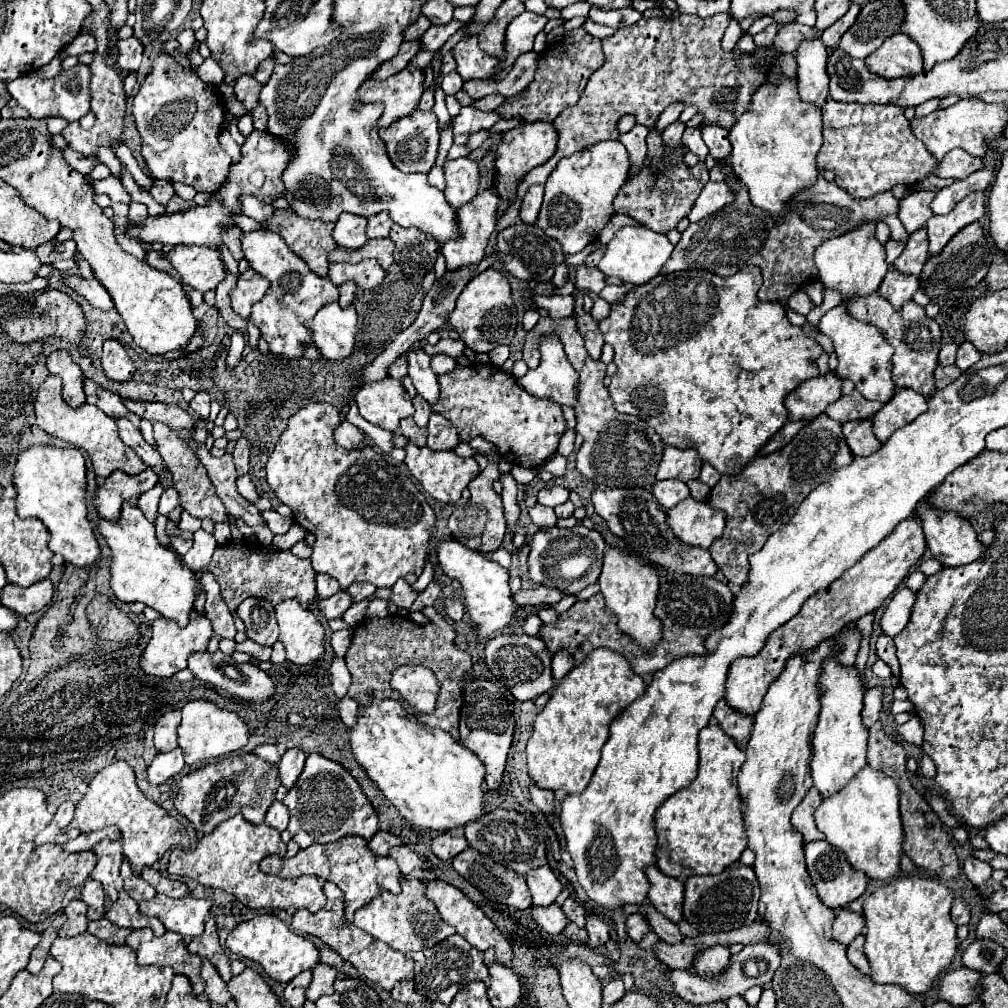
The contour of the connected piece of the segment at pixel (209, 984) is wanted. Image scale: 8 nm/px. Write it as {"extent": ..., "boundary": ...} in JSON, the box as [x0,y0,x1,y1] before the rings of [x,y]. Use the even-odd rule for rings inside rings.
{"extent":[202,959,232,1005],"boundary":[[[204,959],[202,963],[202,979],[206,981],[206,989],[204,989],[204,995],[208,1001],[216,1003],[216,1005],[226,1005],[232,997],[228,995],[228,989],[226,989],[226,983],[220,979],[218,971],[212,967],[210,961]]]}

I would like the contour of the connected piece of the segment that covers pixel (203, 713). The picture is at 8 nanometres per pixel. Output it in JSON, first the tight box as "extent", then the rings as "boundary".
{"extent":[178,701,248,765],"boundary":[[[190,701],[182,707],[182,725],[178,727],[178,745],[184,751],[186,765],[194,765],[204,759],[216,759],[232,751],[240,751],[248,741],[248,729],[244,721],[226,709],[206,701]]]}

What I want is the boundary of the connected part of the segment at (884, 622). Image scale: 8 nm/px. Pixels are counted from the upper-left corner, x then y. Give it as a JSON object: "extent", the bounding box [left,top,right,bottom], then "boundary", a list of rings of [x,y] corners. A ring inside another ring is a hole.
{"extent":[880,587,916,637],"boundary":[[[900,587],[894,593],[894,597],[890,599],[890,603],[880,619],[880,627],[882,627],[884,635],[896,637],[904,629],[904,625],[908,625],[914,601],[916,601],[916,593],[910,591],[908,587]]]}

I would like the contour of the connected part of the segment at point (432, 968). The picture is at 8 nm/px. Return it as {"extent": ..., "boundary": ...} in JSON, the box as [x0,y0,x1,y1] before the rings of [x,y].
{"extent":[408,933,488,1005],"boundary":[[[454,933],[448,939],[444,939],[436,947],[430,947],[430,949],[424,949],[424,951],[416,951],[416,953],[408,953],[408,957],[414,961],[414,983],[416,983],[416,991],[420,995],[428,997],[428,1003],[432,1003],[432,1001],[438,999],[444,1005],[450,1005],[452,999],[454,999],[454,995],[466,983],[488,977],[488,969],[484,965],[482,951],[470,947],[466,943],[466,939],[460,937],[458,933]]]}

